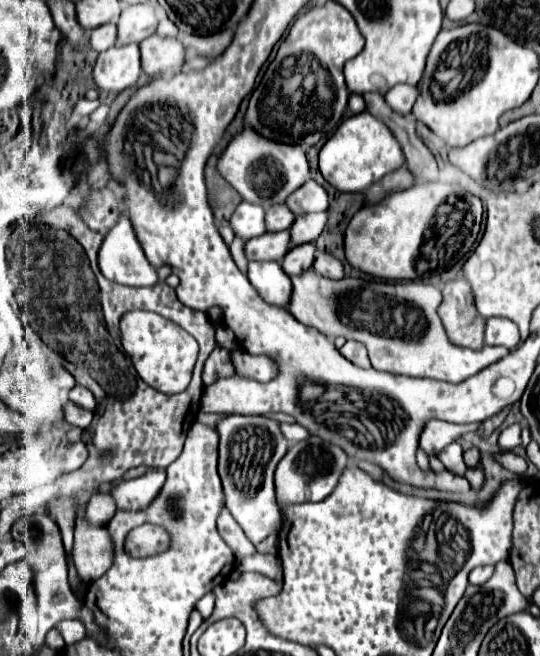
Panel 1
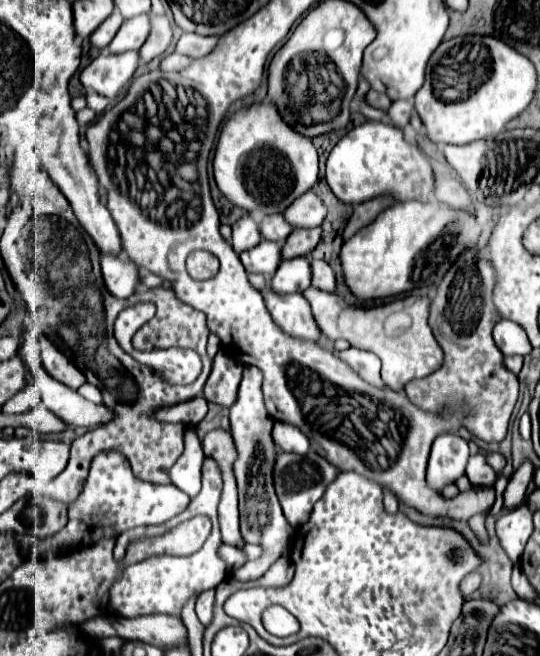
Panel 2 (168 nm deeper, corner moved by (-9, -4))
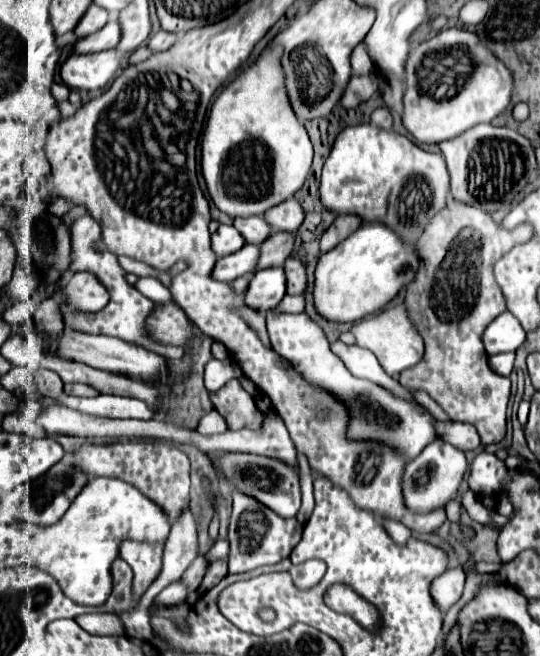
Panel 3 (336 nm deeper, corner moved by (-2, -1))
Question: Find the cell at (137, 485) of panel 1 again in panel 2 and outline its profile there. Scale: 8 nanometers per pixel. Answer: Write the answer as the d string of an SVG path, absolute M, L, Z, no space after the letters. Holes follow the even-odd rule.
M100 452L90 468L90 476L80 492L80 496L70 504L68 524L54 536L36 540L32 536L16 534L16 544L22 552L22 558L42 558L48 552L58 552L58 556L72 554L74 550L94 546L106 538L116 538L122 532L136 526L156 526L164 524L176 514L188 508L190 498L176 486L162 486L138 480L125 456L118 452Z

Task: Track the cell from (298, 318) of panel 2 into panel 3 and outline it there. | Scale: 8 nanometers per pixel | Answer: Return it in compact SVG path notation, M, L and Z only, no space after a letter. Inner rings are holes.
M275 309L267 311L267 333L271 339L271 347L281 353L281 357L291 361L293 369L297 369L309 383L337 393L337 397L349 407L349 437L385 441L387 445L401 449L407 459L417 457L425 449L425 445L437 439L427 411L417 405L409 405L407 401L401 401L387 389L373 385L367 379L353 377L339 361L339 357L329 349L329 341L323 329L305 313L277 313Z

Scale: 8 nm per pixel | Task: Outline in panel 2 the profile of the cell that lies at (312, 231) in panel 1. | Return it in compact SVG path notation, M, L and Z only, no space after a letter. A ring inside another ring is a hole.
M296 228L282 246L282 260L310 254L320 242L320 228Z

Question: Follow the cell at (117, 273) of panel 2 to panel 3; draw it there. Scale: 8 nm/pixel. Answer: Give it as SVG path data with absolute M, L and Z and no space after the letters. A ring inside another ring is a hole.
M81 271L63 287L63 299L77 311L101 311L109 301L109 291L93 273Z

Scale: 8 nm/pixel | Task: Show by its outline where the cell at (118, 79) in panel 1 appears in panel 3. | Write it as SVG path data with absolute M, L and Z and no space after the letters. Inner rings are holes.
M117 49L101 51L101 53L89 53L89 55L71 55L61 65L61 79L71 89L83 89L83 91L101 91L105 89L119 69L119 53Z

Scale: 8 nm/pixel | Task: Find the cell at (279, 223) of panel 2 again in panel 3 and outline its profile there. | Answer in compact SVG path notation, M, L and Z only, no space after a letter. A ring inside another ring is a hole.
M257 215L237 217L233 225L237 225L239 233L245 237L247 243L255 243L255 245L261 245L265 237L269 237L271 233L271 225L263 217L257 217Z

